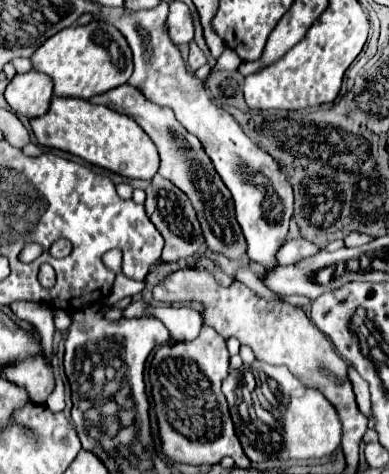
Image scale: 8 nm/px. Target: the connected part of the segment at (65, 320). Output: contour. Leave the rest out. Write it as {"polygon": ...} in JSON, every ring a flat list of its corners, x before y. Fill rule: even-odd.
{"polygon":[[59,309,55,311,54,323,56,329,64,333,71,325,71,317,66,311]]}

